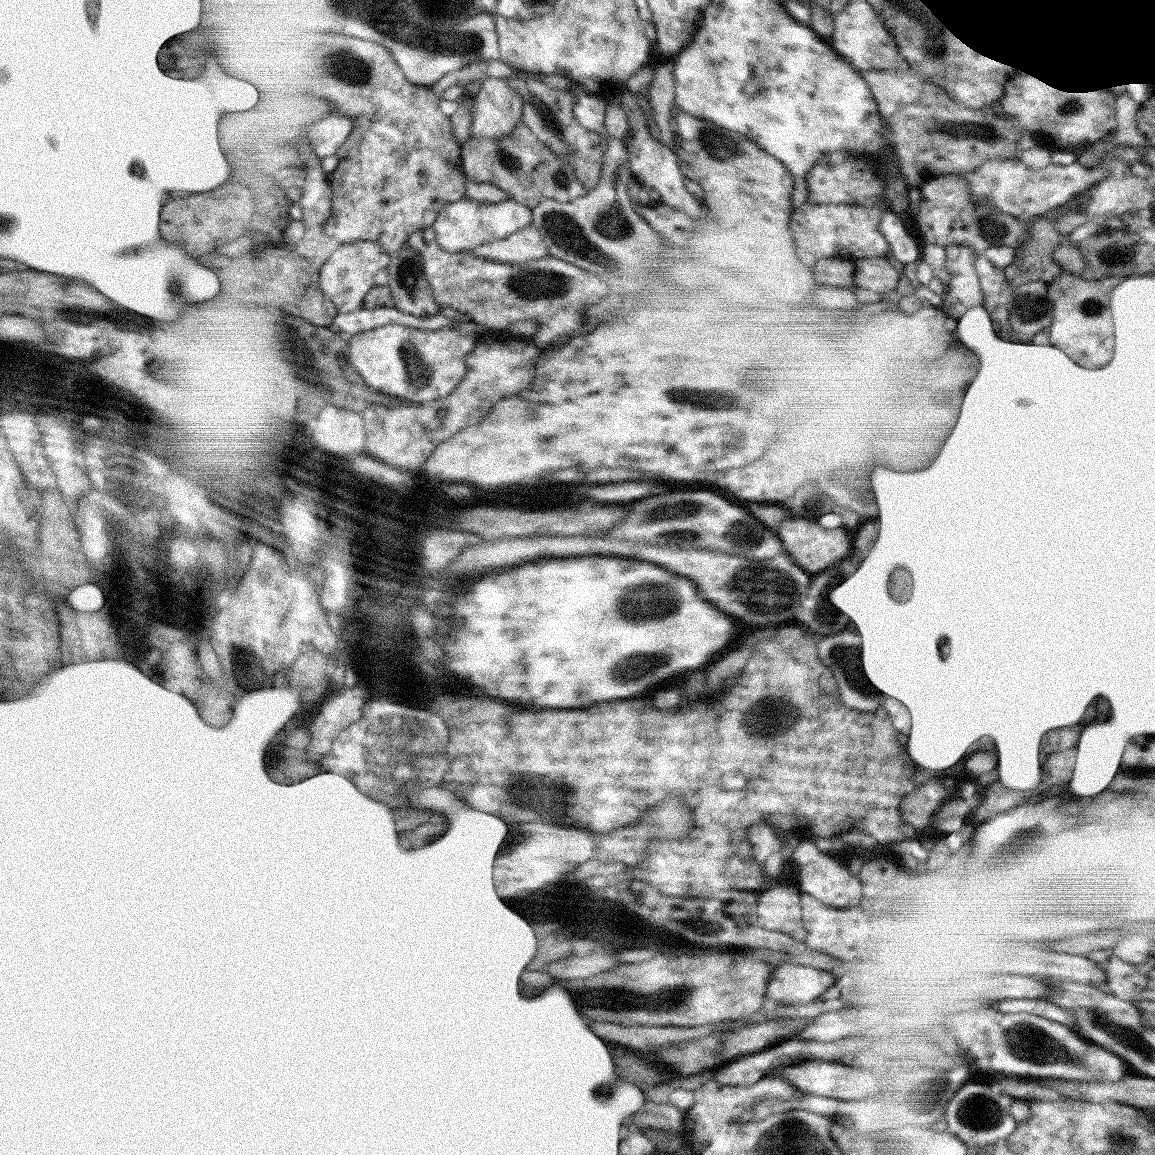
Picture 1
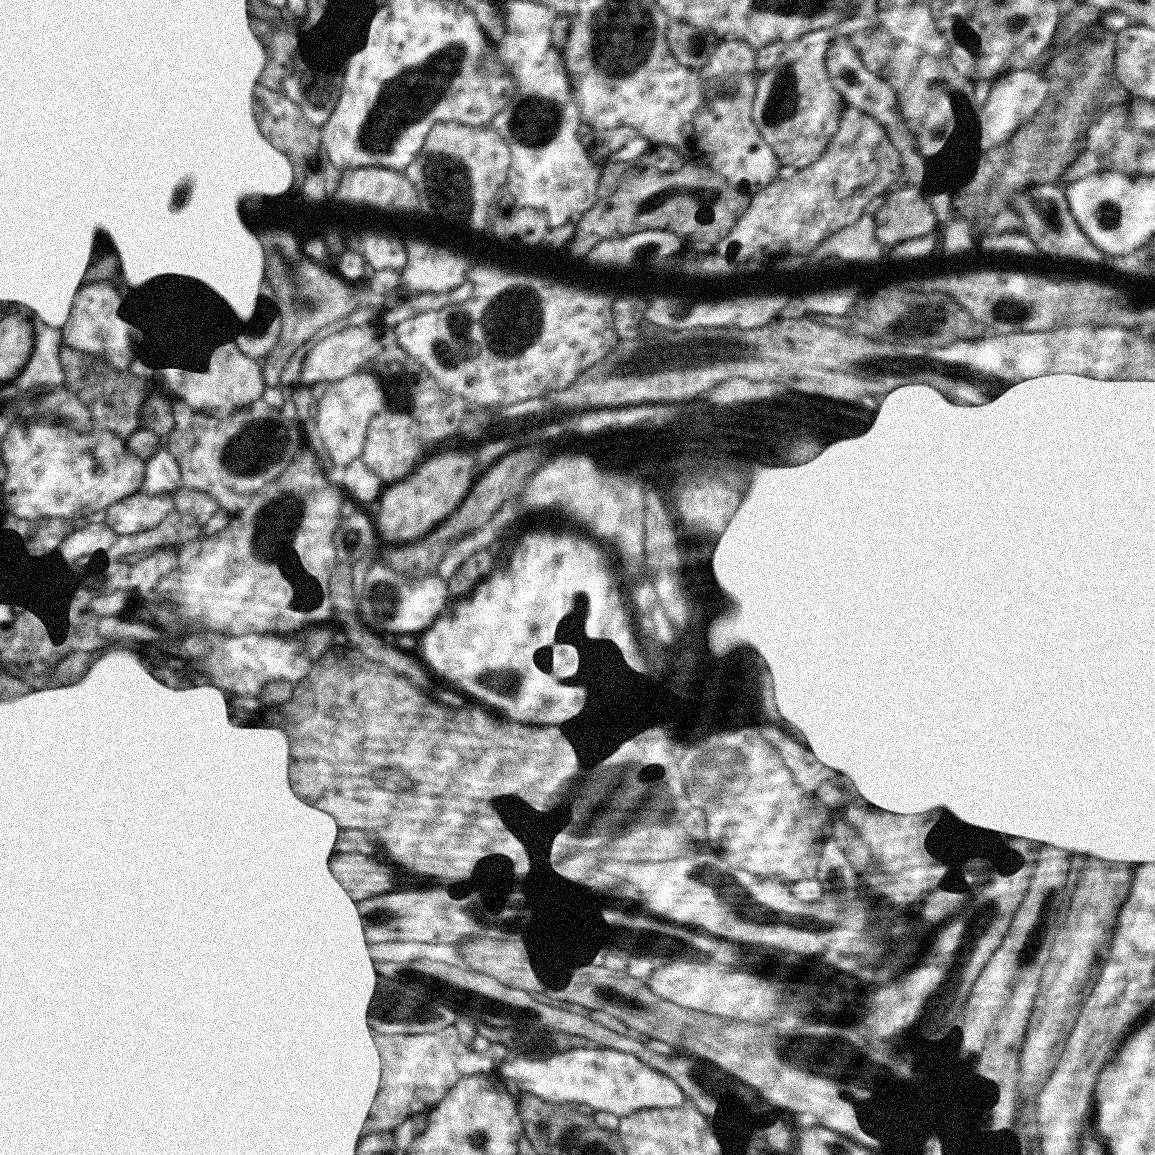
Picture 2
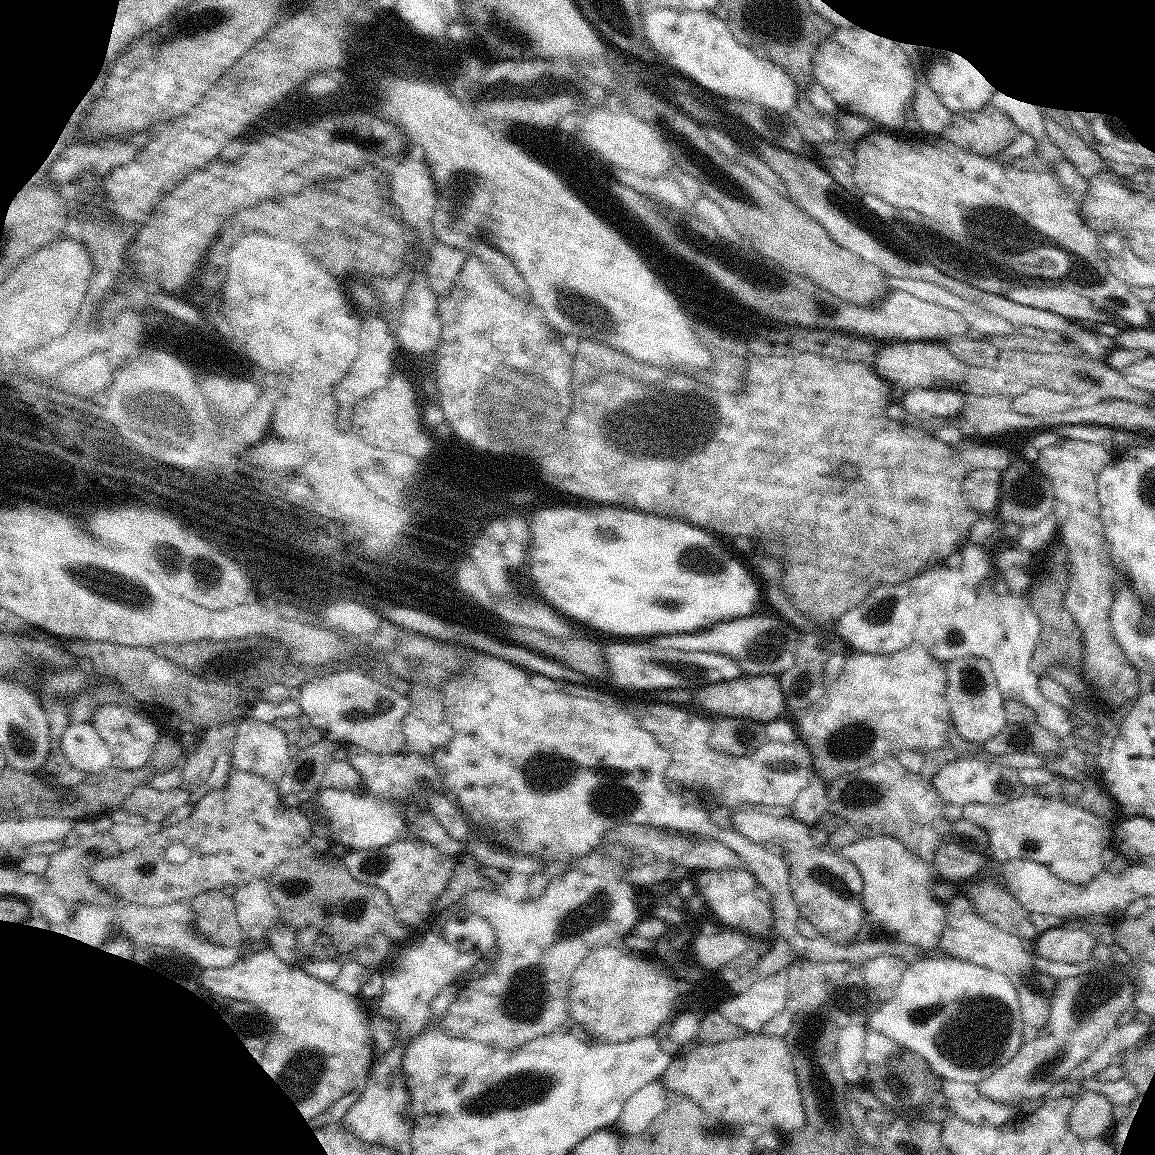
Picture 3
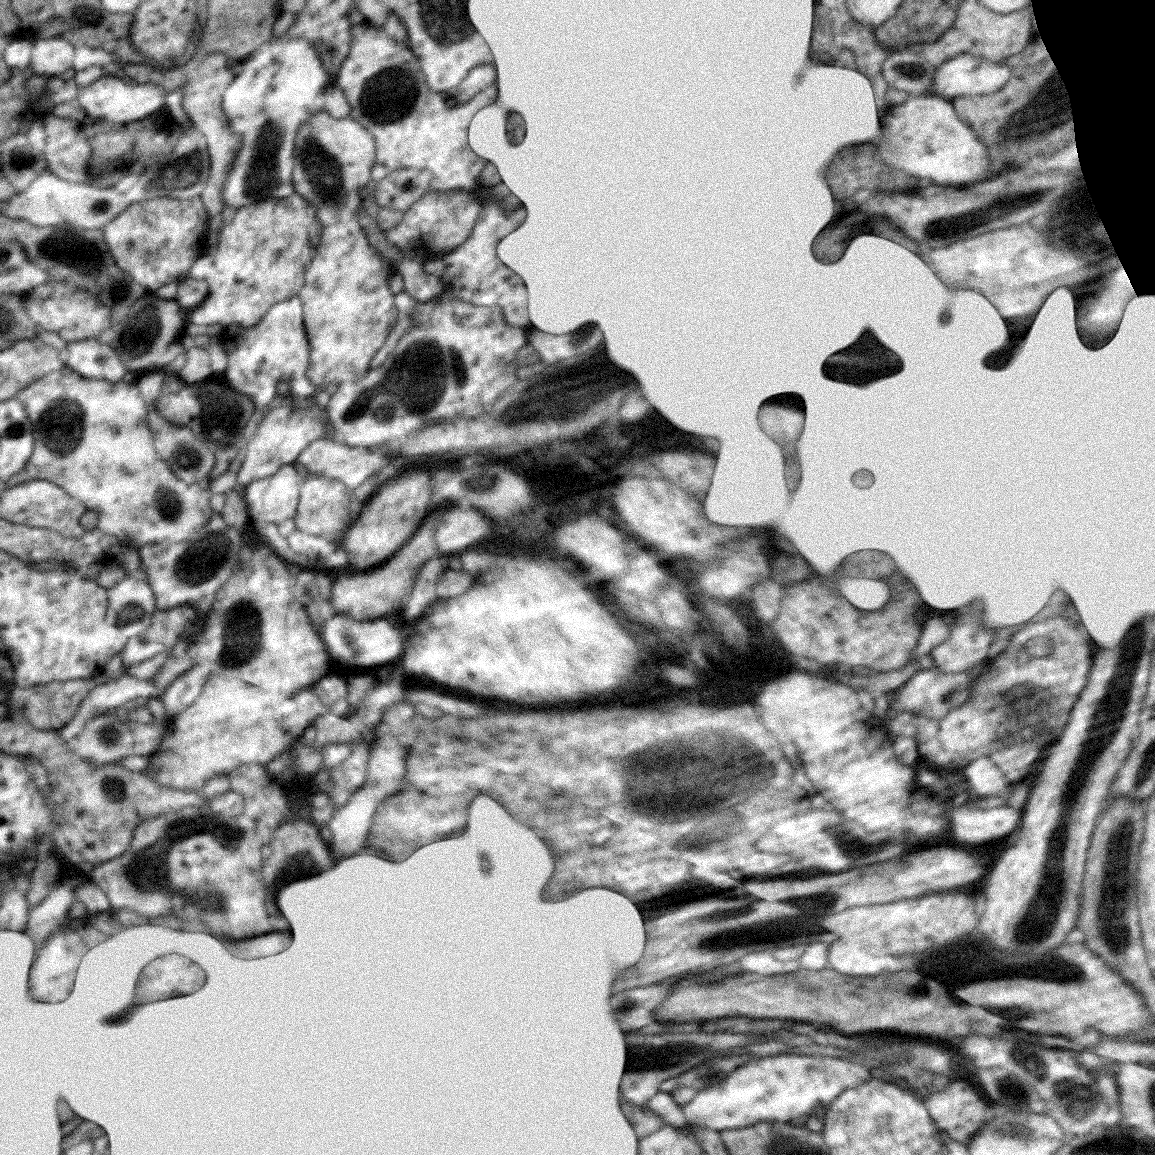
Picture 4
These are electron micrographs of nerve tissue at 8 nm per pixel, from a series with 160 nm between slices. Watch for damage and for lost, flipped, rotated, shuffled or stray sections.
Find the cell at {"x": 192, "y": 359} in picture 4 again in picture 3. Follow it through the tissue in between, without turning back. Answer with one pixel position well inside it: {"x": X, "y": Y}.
{"x": 712, "y": 951}

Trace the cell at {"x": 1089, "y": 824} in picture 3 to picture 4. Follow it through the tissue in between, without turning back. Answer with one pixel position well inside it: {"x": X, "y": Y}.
{"x": 54, "y": 633}

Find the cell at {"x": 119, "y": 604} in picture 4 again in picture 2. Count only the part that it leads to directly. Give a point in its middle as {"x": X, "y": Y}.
{"x": 162, "y": 474}

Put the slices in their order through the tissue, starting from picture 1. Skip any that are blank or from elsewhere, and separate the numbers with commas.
1, 3, 2, 4

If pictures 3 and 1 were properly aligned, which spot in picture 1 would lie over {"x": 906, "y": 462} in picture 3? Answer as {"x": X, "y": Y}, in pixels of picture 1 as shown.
{"x": 815, "y": 805}

